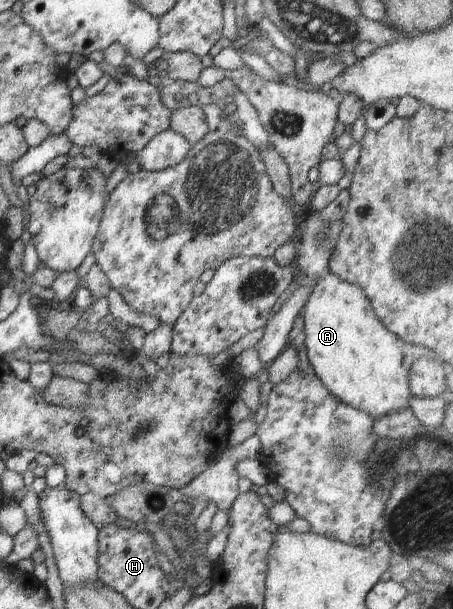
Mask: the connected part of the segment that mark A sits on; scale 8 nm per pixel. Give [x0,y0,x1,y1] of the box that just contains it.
[300,272,436,420]

